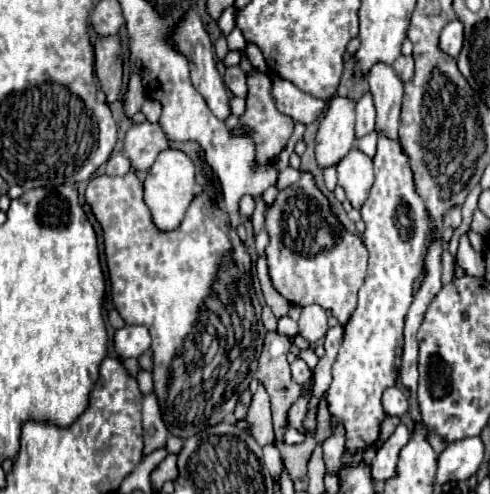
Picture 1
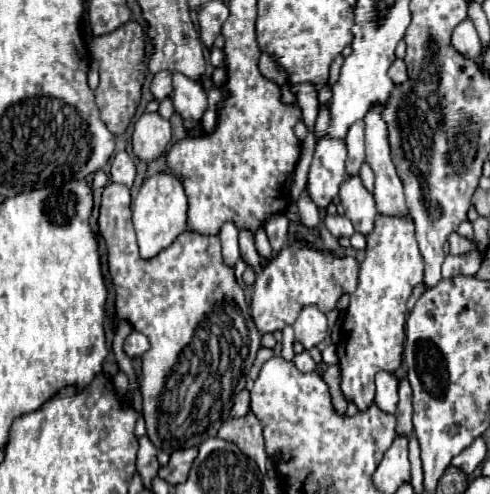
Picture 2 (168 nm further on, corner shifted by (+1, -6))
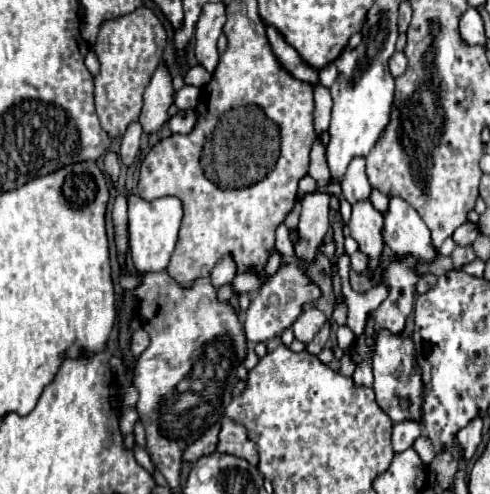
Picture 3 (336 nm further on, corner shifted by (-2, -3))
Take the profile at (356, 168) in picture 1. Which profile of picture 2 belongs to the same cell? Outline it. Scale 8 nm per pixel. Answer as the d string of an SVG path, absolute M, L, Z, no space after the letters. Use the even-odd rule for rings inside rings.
M351 174L343 180L339 188L339 198L345 208L345 216L353 222L355 230L367 236L373 230L377 206L373 194L363 186L359 174Z

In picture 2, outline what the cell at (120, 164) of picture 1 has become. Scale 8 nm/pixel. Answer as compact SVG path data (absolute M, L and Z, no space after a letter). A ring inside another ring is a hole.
M117 152L115 158L111 160L111 180L125 184L125 186L133 186L135 180L135 164L131 160L131 156L127 152Z

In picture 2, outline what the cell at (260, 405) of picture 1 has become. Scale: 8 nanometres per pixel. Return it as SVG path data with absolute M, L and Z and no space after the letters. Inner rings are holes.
M249 412L243 418L229 418L219 428L219 438L225 438L229 442L235 442L249 458L253 458L261 470L265 470L267 452L265 452L265 438L263 438L263 426L259 418Z

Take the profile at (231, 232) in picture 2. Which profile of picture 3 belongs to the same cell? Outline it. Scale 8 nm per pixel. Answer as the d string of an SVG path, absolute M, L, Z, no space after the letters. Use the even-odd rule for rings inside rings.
M226 255L212 271L210 279L214 283L214 287L222 287L222 285L228 285L236 275L236 263L232 259L232 255Z

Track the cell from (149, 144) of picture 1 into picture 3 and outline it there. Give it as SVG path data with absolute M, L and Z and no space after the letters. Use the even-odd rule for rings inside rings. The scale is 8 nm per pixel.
M160 65L144 93L144 109L140 115L140 123L146 133L156 133L168 121L168 107L172 103L174 103L172 75L166 65Z

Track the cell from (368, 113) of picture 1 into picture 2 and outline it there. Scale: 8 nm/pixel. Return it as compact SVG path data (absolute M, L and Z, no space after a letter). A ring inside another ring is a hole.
M357 120L349 132L347 132L347 174L357 174L359 166L365 160L365 134L363 134L363 122Z

